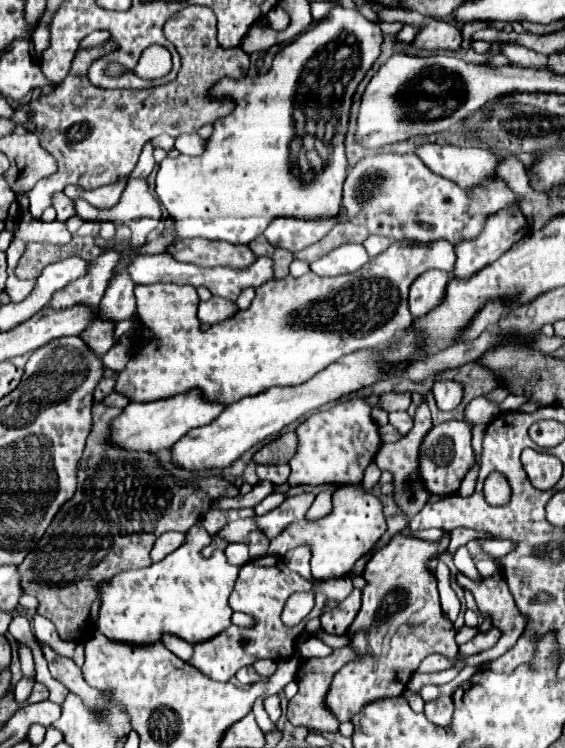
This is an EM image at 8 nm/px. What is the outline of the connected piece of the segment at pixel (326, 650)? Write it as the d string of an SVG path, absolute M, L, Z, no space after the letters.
M311 637L297 645L297 652L303 658L324 657L331 654L332 649L320 639Z

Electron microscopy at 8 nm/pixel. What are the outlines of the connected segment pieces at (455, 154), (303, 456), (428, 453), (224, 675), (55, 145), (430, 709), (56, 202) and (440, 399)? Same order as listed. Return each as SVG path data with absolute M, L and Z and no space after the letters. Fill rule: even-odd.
M418 144L414 154L438 176L458 182L462 188L480 184L480 180L494 176L494 166L498 160L474 146L456 146L456 144Z
M352 396L328 410L318 410L310 414L298 428L298 450L290 460L292 474L288 484L300 486L358 486L362 484L362 474L370 462L374 462L382 438L376 422L372 420L372 406L366 396Z
M456 420L438 424L426 434L420 450L420 470L422 470L422 480L426 482L426 488L432 494L450 496L460 488L464 474L474 464L474 450L470 446L470 438L472 438L470 426L466 422L456 422Z
M264 556L264 558L258 558L258 560L250 560L240 568L236 586L234 586L234 590L230 594L230 606L232 606L232 610L242 610L244 614L252 616L256 624L250 626L250 628L242 628L242 626L232 624L226 630L222 630L220 634L216 634L214 638L192 644L194 652L192 652L190 660L188 660L188 664L194 666L196 670L200 670L202 674L206 674L212 680L226 682L240 668L250 666L258 658L270 658L270 660L288 658L288 656L294 654L294 644L296 644L296 638L300 636L300 632L304 630L304 622L308 622L310 618L318 618L322 614L322 608L324 608L328 598L334 598L334 600L342 602L350 594L352 588L354 586L350 582L350 578L328 580L328 582L322 582L318 588L314 588L300 574L292 572L286 566L282 556ZM304 590L314 590L316 592L314 608L300 624L296 624L294 628L288 628L280 620L282 608L284 608L284 604L286 604L286 600L288 600L288 596L292 592L304 592Z
M188 6L186 10L180 10L178 14L168 18L168 22L164 26L164 34L174 44L180 58L182 58L182 68L180 68L178 78L174 82L168 82L168 84L162 84L156 88L148 88L148 90L102 90L102 88L92 86L86 78L86 70L88 70L90 62L100 58L102 54L114 50L114 46L110 46L110 42L104 42L96 48L80 50L68 78L62 80L54 90L50 90L46 96L40 96L38 100L30 100L30 102L16 108L16 114L12 120L16 124L22 124L28 130L32 130L40 138L40 146L44 150L48 150L58 162L58 172L40 180L30 190L30 214L32 214L32 218L38 220L42 216L44 208L50 206L50 194L52 192L64 190L68 184L76 184L84 190L94 190L98 186L114 182L116 178L124 178L132 172L144 144L150 142L152 138L156 138L160 134L168 134L172 138L178 138L180 134L192 134L200 126L212 124L214 120L226 116L234 108L230 100L208 100L206 90L214 82L218 82L218 78L224 78L224 76L242 78L248 72L250 58L240 48L224 50L222 46L218 46L212 10L208 6Z
M442 696L434 701L426 702L424 706L426 718L442 727L450 725L453 712L454 706L450 696Z
M56 192L56 194L52 196L52 206L54 206L54 210L58 212L58 218L56 218L56 220L60 220L60 222L64 222L64 220L68 220L70 216L74 216L72 200L70 200L64 192Z
M438 380L432 392L440 410L454 410L462 400L462 386L454 380Z

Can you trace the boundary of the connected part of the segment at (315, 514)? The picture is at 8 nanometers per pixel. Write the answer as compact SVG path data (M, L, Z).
M332 488L320 492L308 510L308 520L318 520L332 510Z

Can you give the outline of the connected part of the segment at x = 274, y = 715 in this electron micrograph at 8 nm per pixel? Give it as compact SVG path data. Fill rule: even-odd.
M270 696L270 698L266 698L266 700L264 700L264 708L266 708L266 712L268 712L270 720L272 720L272 722L278 722L278 718L282 716L278 696Z

